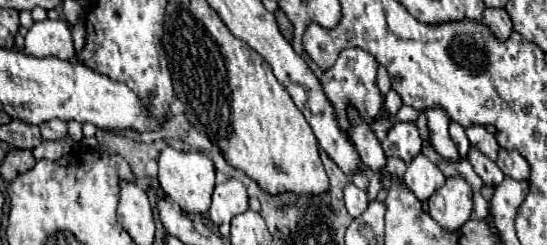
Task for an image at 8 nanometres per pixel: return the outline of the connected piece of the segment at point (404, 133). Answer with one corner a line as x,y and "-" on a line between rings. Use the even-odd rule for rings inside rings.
394,122
388,130
388,136
382,142
386,156
398,156
404,162
410,162
422,148
422,138
414,122

